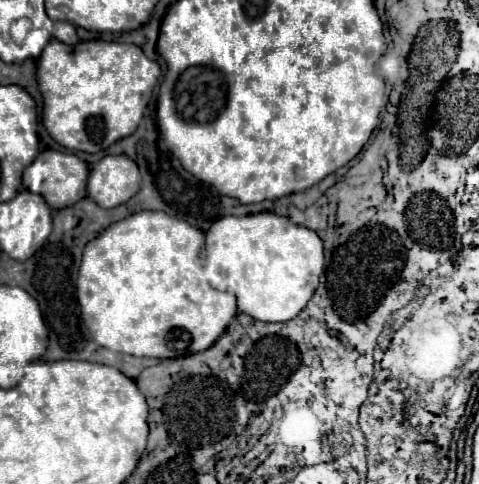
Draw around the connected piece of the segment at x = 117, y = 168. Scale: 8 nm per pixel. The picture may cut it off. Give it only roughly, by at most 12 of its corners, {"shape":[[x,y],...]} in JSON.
{"shape":[[126,154],[104,156],[88,176],[88,196],[116,208],[140,190]]}

